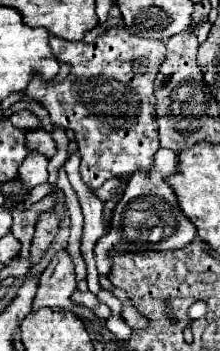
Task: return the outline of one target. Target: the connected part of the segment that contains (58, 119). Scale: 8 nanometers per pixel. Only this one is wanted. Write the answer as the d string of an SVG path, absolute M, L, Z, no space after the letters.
M114 27L114 29L104 31L90 45L84 41L64 41L54 35L50 37L48 45L50 45L54 57L58 59L58 63L70 65L70 75L60 83L44 81L42 77L34 77L28 83L26 95L44 105L44 109L50 113L52 123L74 131L78 151L80 151L82 181L90 189L98 189L110 177L128 177L136 169L150 169L152 157L160 149L158 125L156 125L156 113L154 113L154 103L156 103L154 79L156 79L158 67L162 65L164 55L166 55L164 43L136 37L124 27Z

